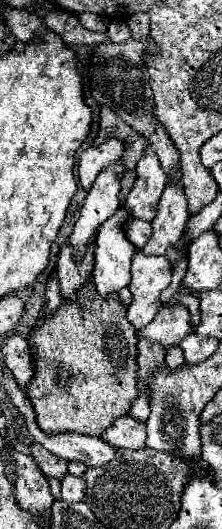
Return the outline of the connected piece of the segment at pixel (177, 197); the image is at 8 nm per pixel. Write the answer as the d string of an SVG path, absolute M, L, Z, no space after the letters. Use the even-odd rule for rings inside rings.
M177 172L167 182L167 188L161 196L157 216L153 218L153 234L149 242L141 248L147 256L161 256L167 252L169 246L173 246L185 230L185 224L189 220L187 212L187 198L183 192L183 184L179 182Z

